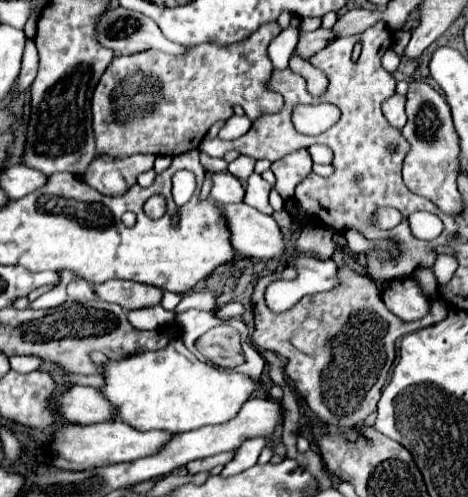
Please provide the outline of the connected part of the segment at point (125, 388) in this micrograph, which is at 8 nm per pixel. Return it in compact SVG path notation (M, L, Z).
M181 336L157 352L139 352L121 360L111 360L101 352L93 352L91 360L103 376L99 392L111 406L115 406L113 420L125 422L139 432L165 430L177 434L207 424L221 424L237 414L241 404L257 388L257 384L253 384L247 376L219 370L213 364L197 360L183 346Z

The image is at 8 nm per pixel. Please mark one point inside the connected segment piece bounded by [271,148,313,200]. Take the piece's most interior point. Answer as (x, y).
(291, 169)

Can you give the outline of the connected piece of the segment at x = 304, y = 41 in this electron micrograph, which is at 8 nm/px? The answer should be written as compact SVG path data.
M319 28L312 32L299 32L299 44L297 44L297 52L301 58L309 58L313 56L313 52L319 52L321 48L325 48L325 44L329 44L336 35L332 29Z

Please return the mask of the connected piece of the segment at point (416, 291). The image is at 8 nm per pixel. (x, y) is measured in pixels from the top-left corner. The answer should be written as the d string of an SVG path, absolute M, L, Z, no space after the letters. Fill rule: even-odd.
M411 278L393 280L381 294L389 312L393 312L403 322L413 322L429 312L429 300L421 288Z

